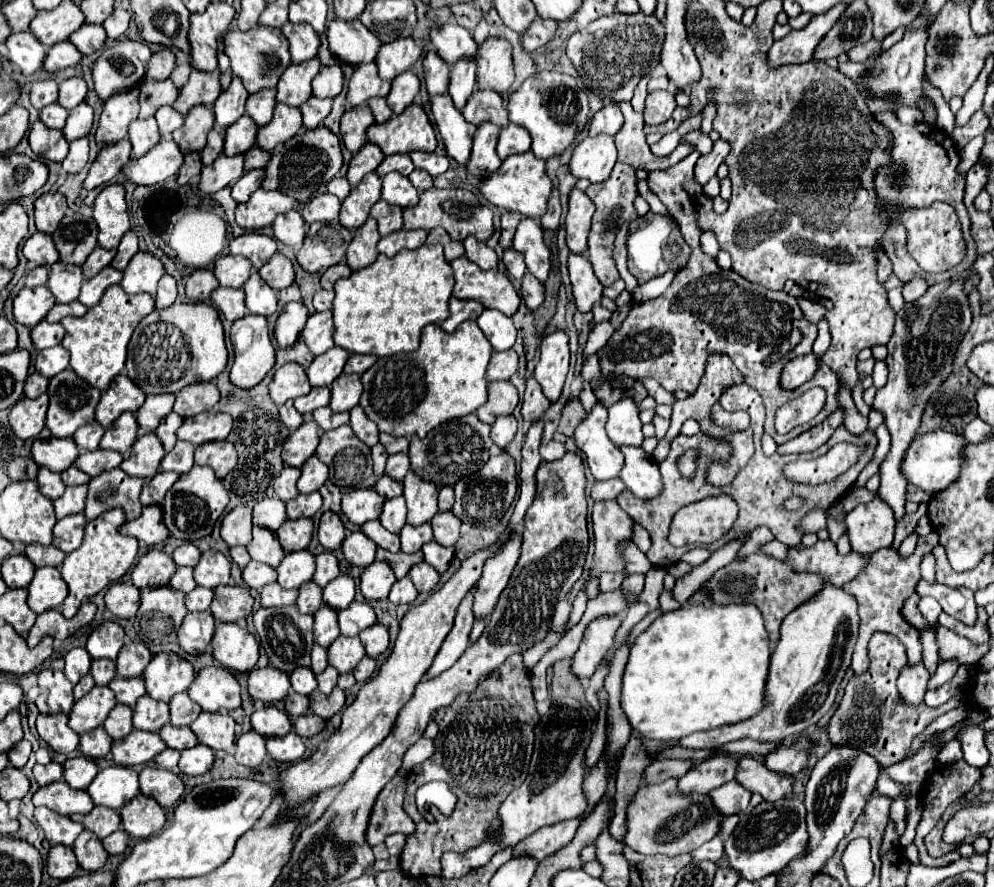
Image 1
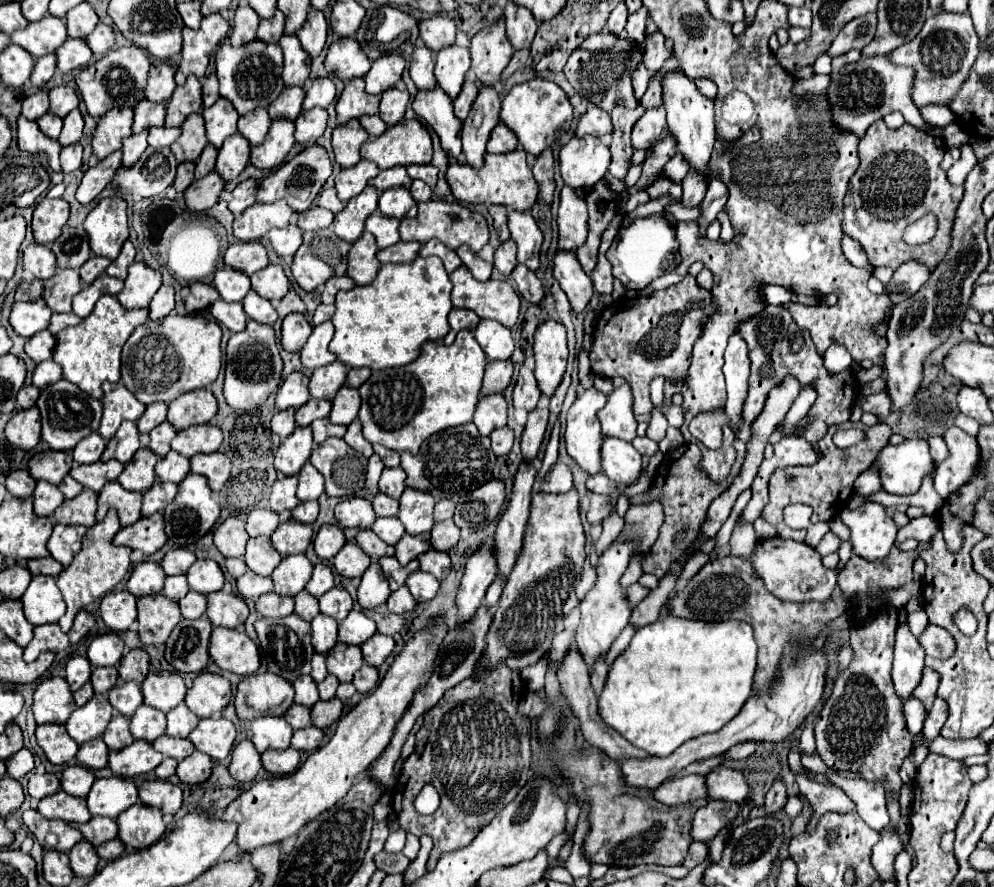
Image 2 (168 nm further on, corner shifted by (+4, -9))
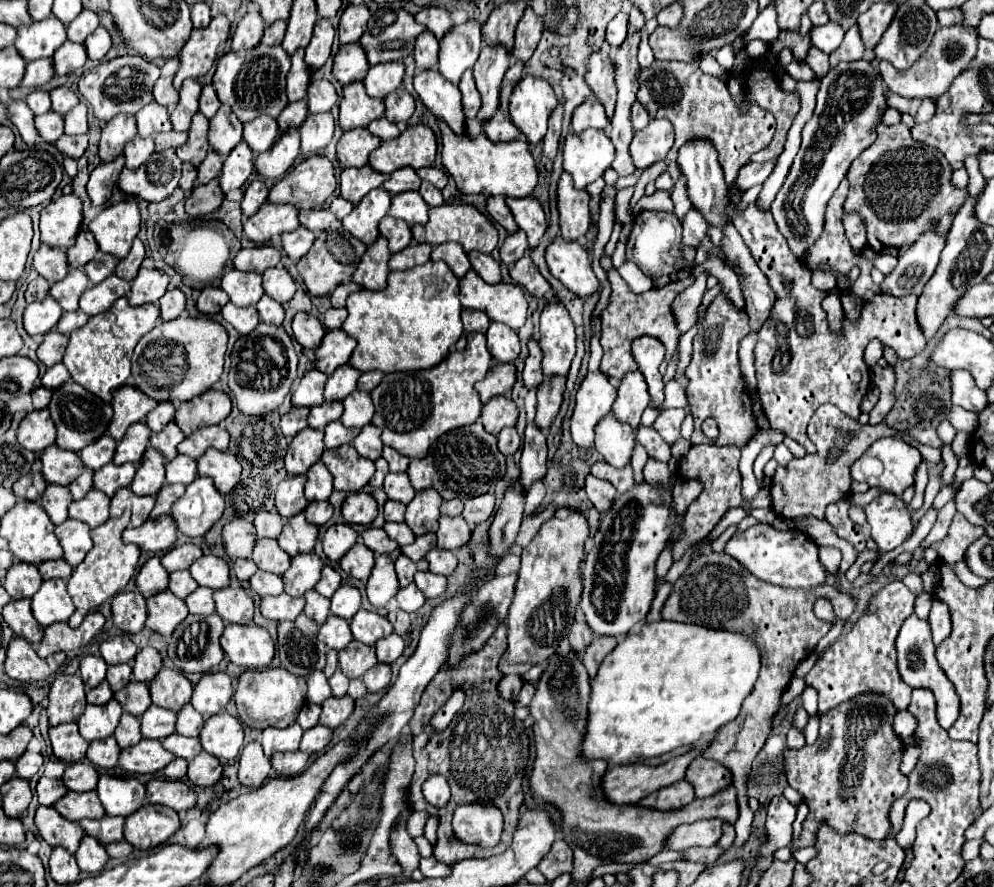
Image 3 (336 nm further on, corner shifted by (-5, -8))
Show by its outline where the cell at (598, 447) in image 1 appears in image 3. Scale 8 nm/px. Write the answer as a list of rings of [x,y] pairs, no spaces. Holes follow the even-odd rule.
[[[601,371],[587,373],[575,395],[575,411],[571,417],[571,435],[579,447],[593,447],[595,425],[603,419],[617,397],[617,389]]]

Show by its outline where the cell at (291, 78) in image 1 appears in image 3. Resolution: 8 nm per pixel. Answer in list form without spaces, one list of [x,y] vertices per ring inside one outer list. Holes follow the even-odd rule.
[[[297,101],[297,103],[289,103],[283,113],[279,115],[277,123],[281,131],[287,131],[291,127],[299,127],[307,117],[307,103],[305,101]]]

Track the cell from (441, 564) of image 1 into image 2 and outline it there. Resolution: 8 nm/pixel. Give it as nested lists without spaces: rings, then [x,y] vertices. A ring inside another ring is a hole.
[[[428,550],[424,554],[418,556],[420,562],[420,570],[434,574],[438,580],[444,578],[444,572],[450,568],[450,556],[448,552],[436,552],[436,550]]]

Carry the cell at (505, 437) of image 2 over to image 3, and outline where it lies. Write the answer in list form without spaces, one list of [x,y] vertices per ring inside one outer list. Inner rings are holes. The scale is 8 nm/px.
[[[509,427],[509,429],[501,429],[501,433],[497,435],[497,443],[499,443],[499,451],[503,455],[513,455],[521,445],[521,437],[517,435],[517,431],[513,427]]]

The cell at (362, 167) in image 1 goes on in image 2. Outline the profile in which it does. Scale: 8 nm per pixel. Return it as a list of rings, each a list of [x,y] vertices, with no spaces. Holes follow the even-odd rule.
[[[360,160],[356,166],[352,168],[344,168],[338,176],[336,176],[336,190],[338,190],[338,198],[342,202],[348,202],[350,198],[354,198],[356,194],[360,194],[364,190],[364,186],[380,172],[380,168],[376,164],[372,164],[370,160]]]

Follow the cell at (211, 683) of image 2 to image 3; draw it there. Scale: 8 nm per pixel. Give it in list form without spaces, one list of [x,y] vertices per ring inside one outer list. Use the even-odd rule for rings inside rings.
[[[205,673],[193,689],[191,705],[203,715],[211,717],[225,709],[233,695],[233,685],[227,673]]]

